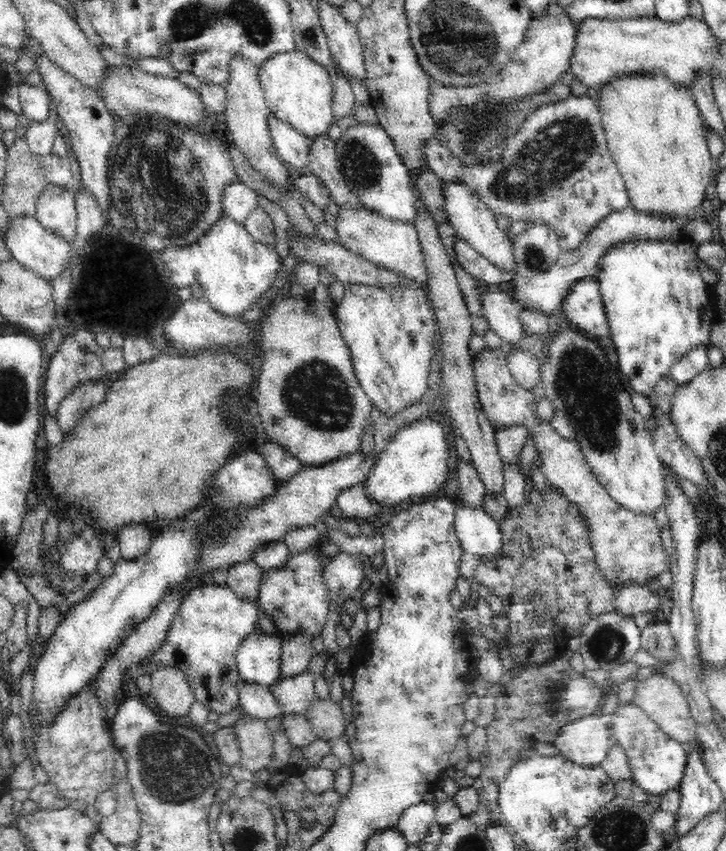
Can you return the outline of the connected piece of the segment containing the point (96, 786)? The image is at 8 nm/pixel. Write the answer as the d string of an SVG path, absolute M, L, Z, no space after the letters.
M92 684L62 709L61 716L53 725L42 729L33 738L33 745L37 749L37 760L46 771L47 780L52 781L60 794L74 805L95 805L96 796L111 788L117 750L110 740L110 718L106 717L104 707L100 707L96 695L92 693Z

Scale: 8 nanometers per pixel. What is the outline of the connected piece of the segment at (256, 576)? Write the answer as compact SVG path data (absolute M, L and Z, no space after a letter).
M252 558L228 569L226 586L240 598L256 599L262 584L263 568Z

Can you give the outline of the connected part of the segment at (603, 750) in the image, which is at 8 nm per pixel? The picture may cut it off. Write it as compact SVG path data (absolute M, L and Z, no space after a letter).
M596 713L569 722L559 730L555 748L567 761L592 769L606 758L610 747L609 715Z

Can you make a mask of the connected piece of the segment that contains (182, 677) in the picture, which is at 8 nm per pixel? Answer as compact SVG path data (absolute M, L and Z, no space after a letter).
M165 664L152 668L149 697L167 717L186 716L196 702L188 673Z

